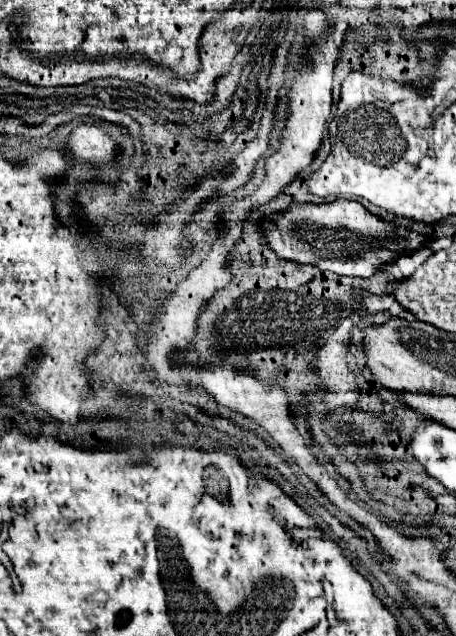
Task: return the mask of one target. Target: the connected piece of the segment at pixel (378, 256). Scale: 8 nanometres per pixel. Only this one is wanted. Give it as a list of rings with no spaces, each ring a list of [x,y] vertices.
[[[337,199],[321,205],[291,203],[287,211],[261,219],[259,233],[279,259],[313,265],[337,275],[357,277],[371,277],[381,263],[395,261],[401,255],[411,255],[413,251],[427,245],[423,235],[385,223],[367,213],[361,203],[347,199]]]

